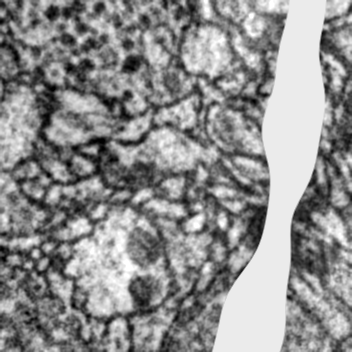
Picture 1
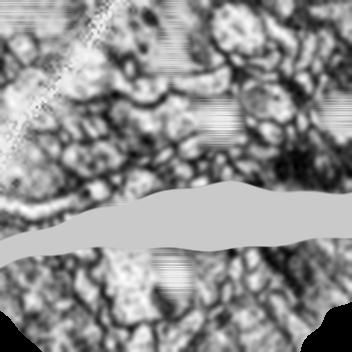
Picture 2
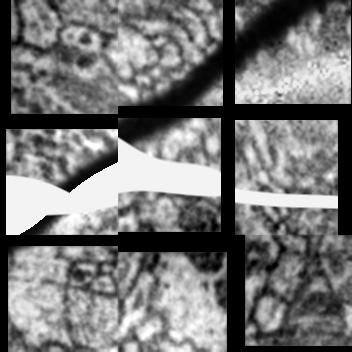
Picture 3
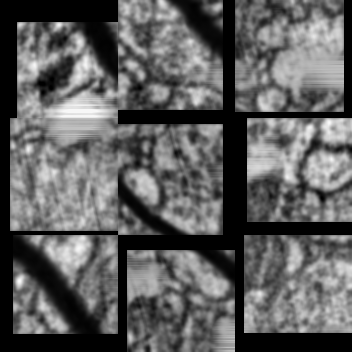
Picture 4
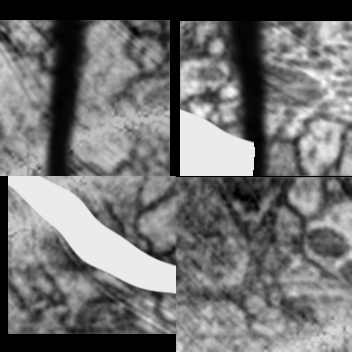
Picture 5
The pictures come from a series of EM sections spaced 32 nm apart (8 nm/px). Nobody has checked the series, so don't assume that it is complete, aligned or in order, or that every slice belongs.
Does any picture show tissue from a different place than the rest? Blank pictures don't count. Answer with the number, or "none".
none

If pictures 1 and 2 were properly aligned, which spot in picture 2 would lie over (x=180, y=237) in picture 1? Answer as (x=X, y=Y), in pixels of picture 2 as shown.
(x=201, y=257)

